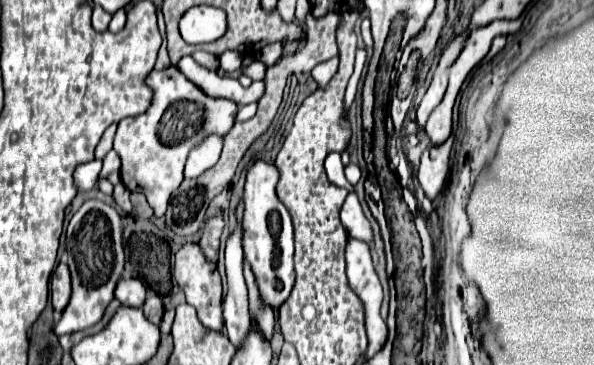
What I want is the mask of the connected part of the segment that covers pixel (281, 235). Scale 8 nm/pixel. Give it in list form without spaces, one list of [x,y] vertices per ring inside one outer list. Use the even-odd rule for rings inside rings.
[[[252,161],[246,175],[246,189],[244,189],[244,255],[252,265],[252,271],[256,275],[260,293],[266,303],[270,303],[274,309],[284,303],[292,291],[294,285],[294,243],[292,243],[292,225],[290,215],[286,207],[276,197],[276,165],[270,165],[266,161]]]

